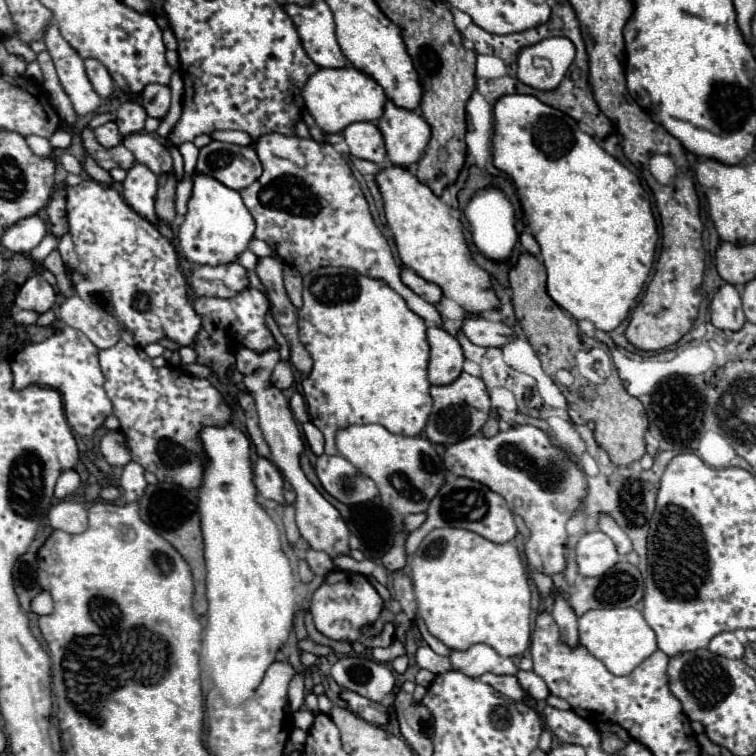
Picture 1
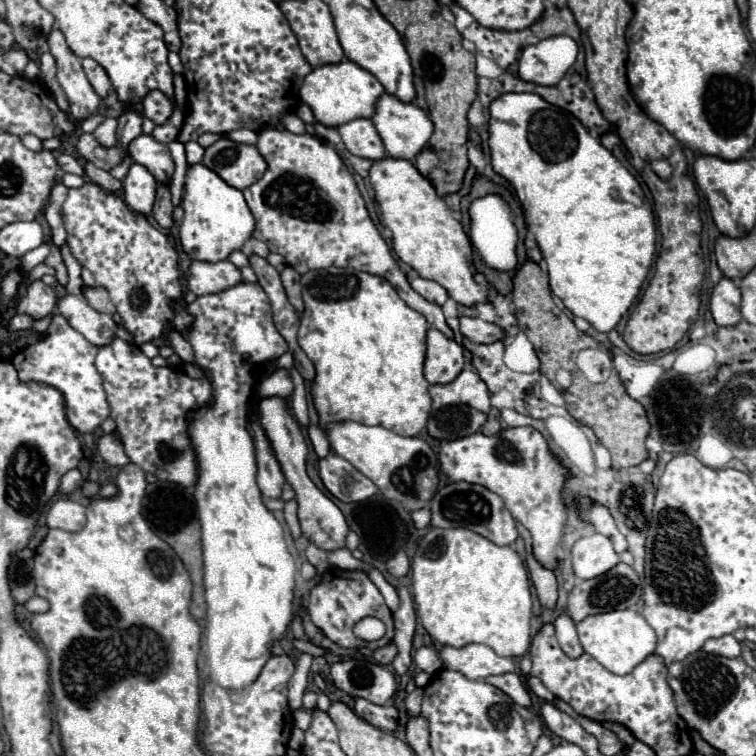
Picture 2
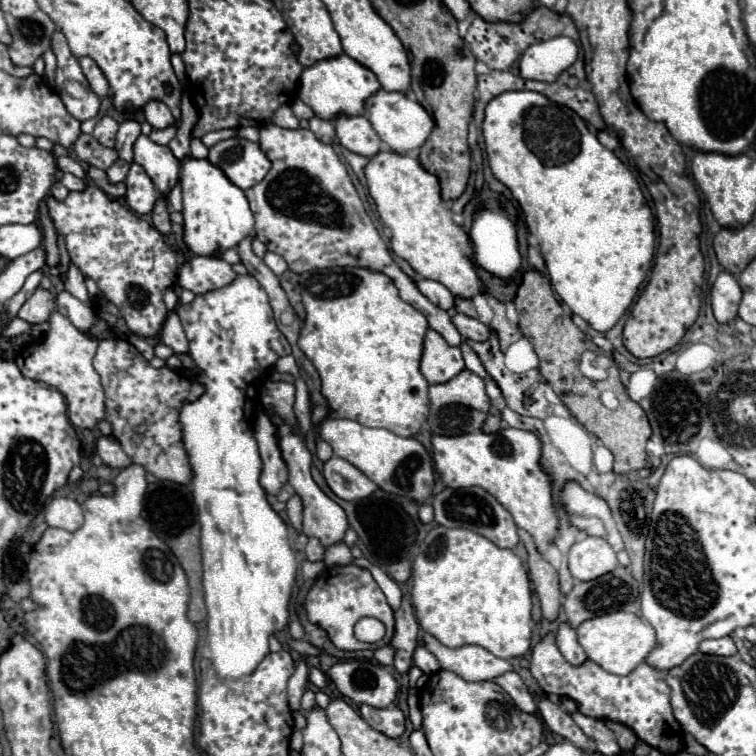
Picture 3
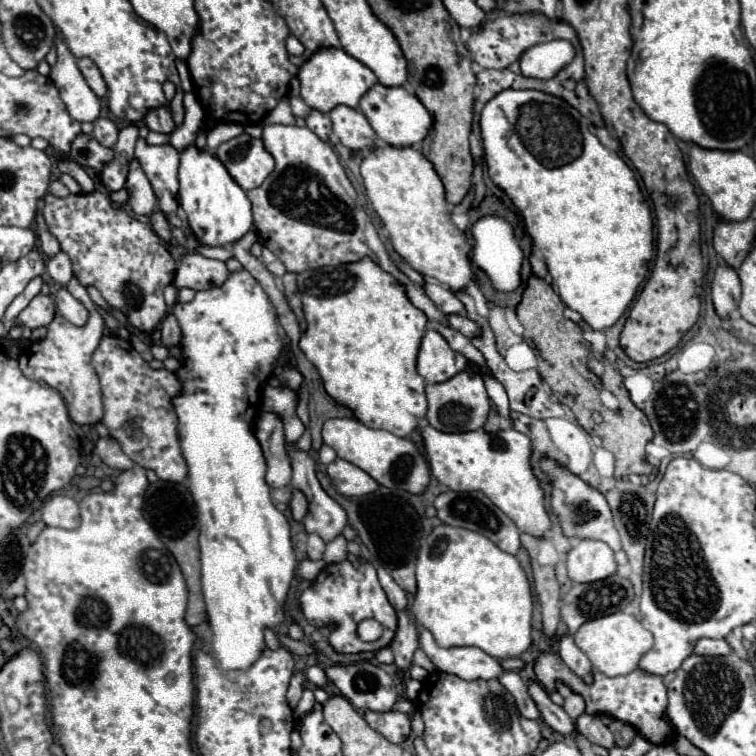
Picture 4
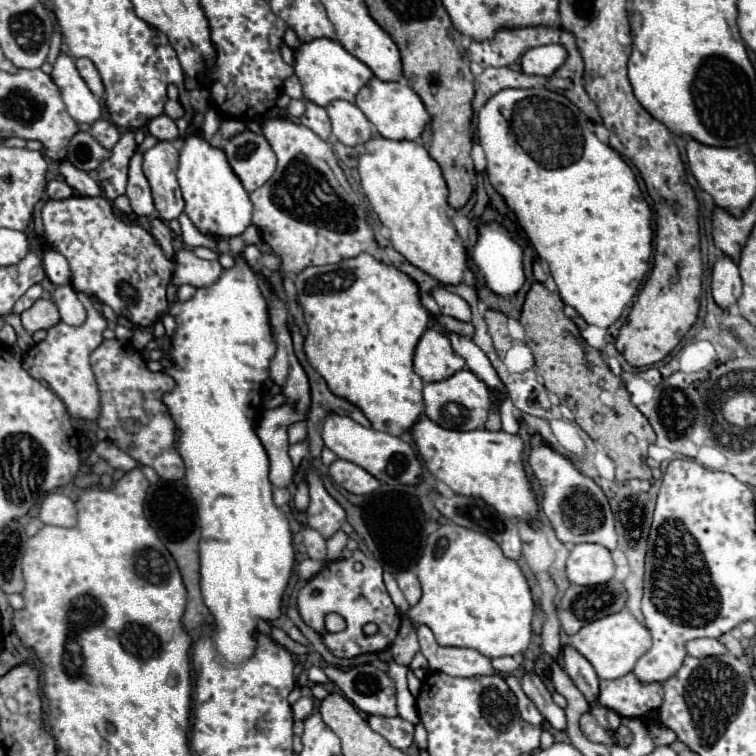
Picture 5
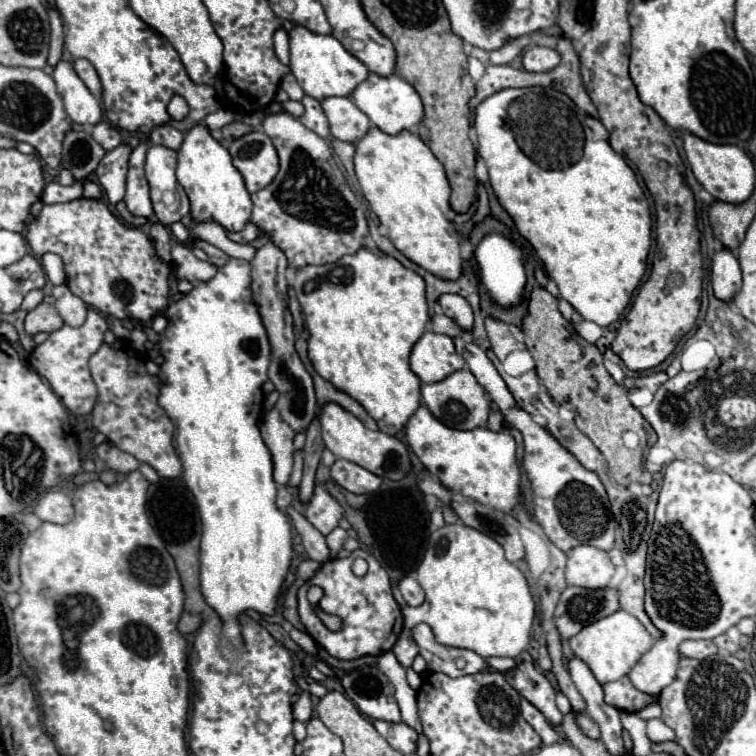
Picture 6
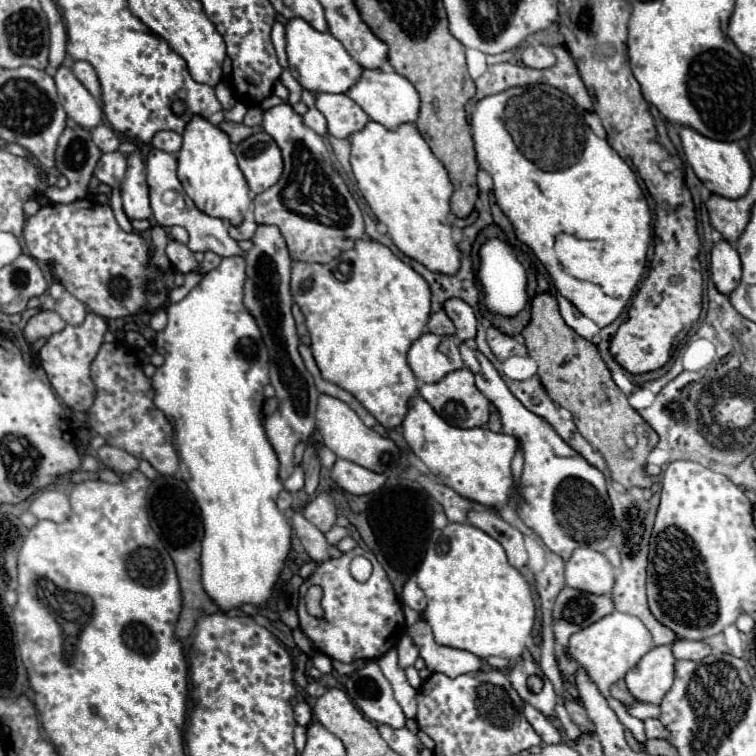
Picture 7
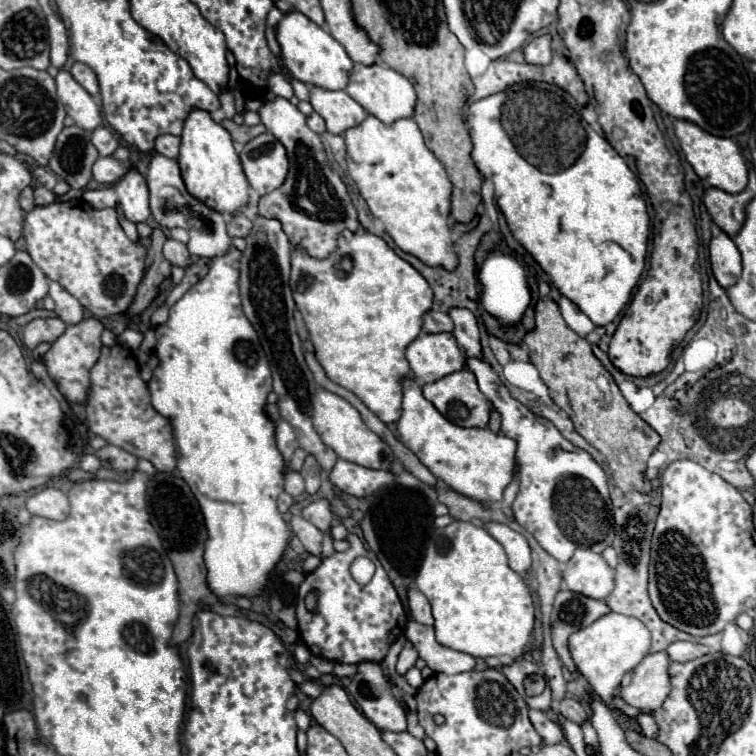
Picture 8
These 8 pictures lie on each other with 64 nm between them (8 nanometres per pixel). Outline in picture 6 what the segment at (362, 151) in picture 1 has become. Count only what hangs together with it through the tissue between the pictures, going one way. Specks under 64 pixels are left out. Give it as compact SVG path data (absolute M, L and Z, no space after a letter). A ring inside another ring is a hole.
M326 98L322 108L330 122L330 132L342 142L354 144L370 130L368 116L350 98Z

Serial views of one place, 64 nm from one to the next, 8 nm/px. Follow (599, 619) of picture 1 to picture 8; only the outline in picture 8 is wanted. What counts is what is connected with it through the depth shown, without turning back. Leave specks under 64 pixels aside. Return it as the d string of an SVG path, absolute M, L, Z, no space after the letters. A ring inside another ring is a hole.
M608 612L606 616L598 618L594 624L574 632L570 636L570 654L576 662L576 668L584 674L592 690L614 708L612 698L616 688L620 686L620 680L626 672L630 672L640 660L650 652L650 632L644 628L644 624L632 616L624 616L618 612Z

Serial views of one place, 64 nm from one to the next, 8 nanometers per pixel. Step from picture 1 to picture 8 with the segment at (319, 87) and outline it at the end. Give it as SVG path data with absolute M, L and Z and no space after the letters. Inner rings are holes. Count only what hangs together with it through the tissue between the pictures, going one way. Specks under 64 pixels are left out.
M300 12L286 14L278 24L276 38L282 48L284 64L296 80L300 80L308 86L318 86L318 88L328 88L328 90L344 90L346 88L354 62L350 60L350 56L346 54L344 46L338 40L334 40L326 30L316 26L304 14L300 14Z

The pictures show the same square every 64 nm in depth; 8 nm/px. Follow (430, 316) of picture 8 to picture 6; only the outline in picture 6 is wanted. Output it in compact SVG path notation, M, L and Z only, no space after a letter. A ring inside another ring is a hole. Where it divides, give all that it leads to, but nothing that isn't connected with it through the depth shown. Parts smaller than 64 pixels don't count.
M436 314L436 316L432 318L430 330L438 332L438 334L446 334L446 336L450 336L450 338L456 338L456 336L462 336L462 334L464 334L464 330L462 330L452 318L448 318L448 316L444 316L444 314Z

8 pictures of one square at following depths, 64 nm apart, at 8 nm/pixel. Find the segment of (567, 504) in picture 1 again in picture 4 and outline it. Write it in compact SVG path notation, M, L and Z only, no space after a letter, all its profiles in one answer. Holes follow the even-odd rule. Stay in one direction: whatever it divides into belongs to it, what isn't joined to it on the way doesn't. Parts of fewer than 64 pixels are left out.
M426 426L422 430L426 454L430 458L432 476L454 492L482 490L506 516L510 516L522 532L542 538L550 530L552 520L544 506L544 490L536 480L530 456L532 442L526 434L510 428L498 430L494 434L484 430L464 432L464 434L444 434Z

